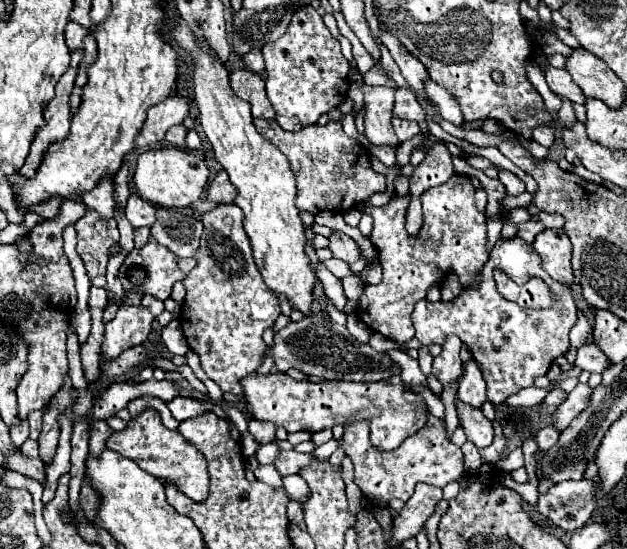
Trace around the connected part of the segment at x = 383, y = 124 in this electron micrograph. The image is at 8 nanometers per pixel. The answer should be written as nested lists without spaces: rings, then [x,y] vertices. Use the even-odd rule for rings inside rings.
[[[361,83],[365,95],[365,137],[371,145],[391,145],[397,147],[397,135],[391,127],[391,109],[395,101],[395,91],[391,87],[369,87]]]

